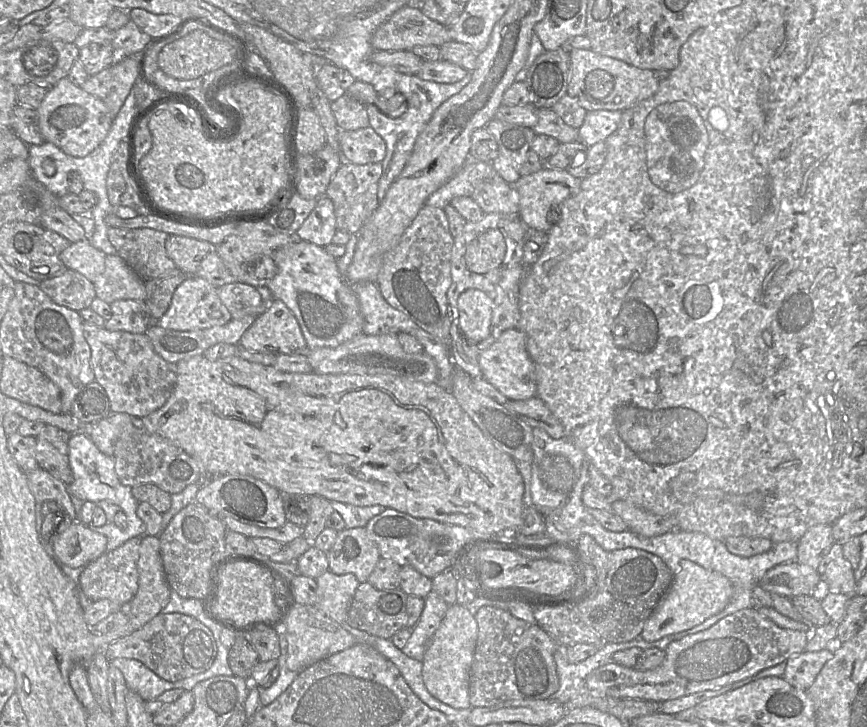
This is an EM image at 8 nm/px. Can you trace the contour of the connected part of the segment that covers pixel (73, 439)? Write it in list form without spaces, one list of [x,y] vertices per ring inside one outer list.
[[[83,434],[70,435],[68,441],[68,460],[73,473],[73,482],[70,483],[68,493],[82,501],[91,501],[97,503],[102,500],[110,501],[118,505],[126,515],[127,528],[122,530],[115,524],[107,522],[103,526],[93,526],[91,523],[87,526],[93,531],[104,535],[107,538],[106,551],[112,551],[127,540],[133,537],[139,537],[146,534],[146,524],[138,517],[136,513],[139,502],[132,494],[132,487],[123,485],[115,472],[115,461],[113,456],[107,456],[102,453],[93,441]]]

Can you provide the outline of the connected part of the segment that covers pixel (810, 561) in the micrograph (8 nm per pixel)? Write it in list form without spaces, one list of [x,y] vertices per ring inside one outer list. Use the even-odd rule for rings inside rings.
[[[818,524],[810,527],[797,544],[797,562],[817,569],[828,554],[835,540],[832,524]]]

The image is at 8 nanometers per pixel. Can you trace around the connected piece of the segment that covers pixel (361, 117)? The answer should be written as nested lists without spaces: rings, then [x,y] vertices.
[[[345,93],[331,102],[331,110],[340,131],[352,131],[370,126],[366,105]]]

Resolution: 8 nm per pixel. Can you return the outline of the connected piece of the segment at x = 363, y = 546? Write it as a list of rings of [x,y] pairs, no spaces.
[[[365,527],[346,528],[339,532],[334,545],[326,554],[328,570],[338,575],[352,573],[359,583],[368,581],[381,557]]]

